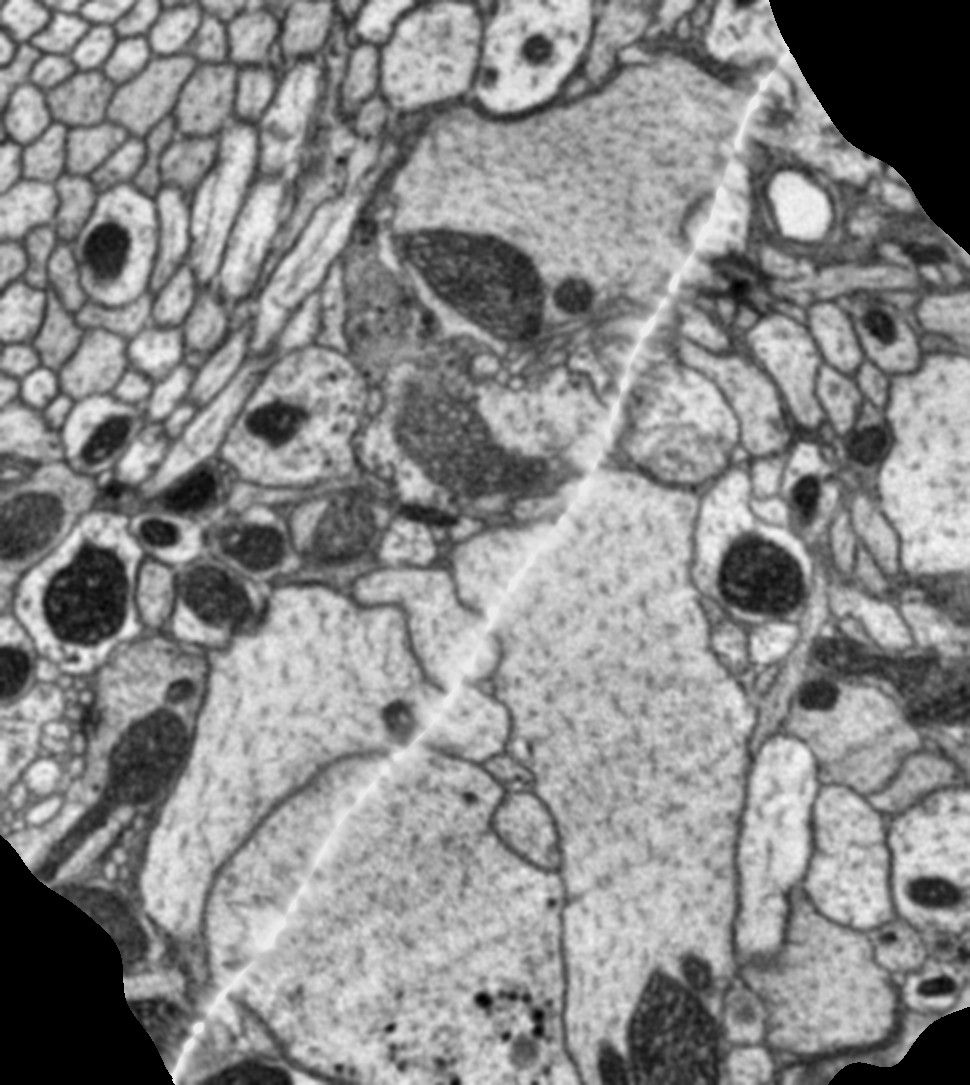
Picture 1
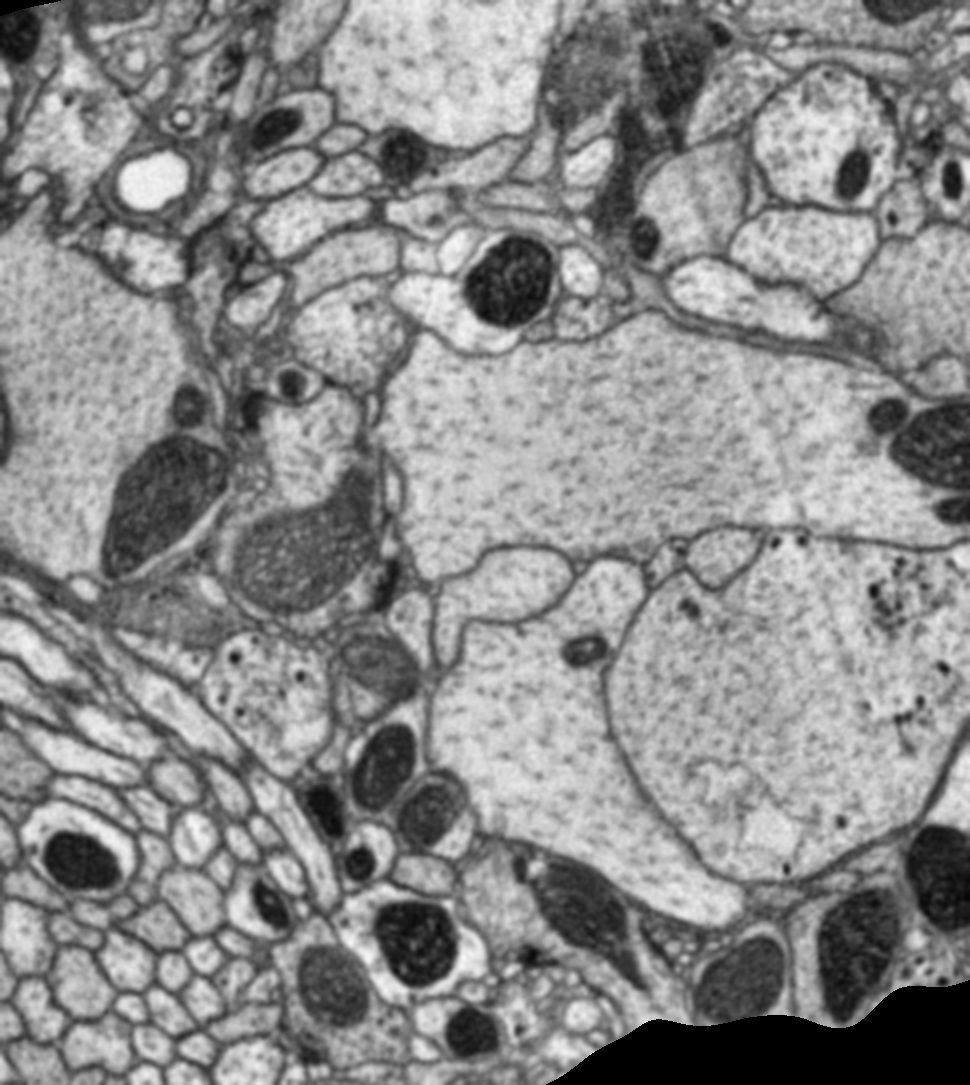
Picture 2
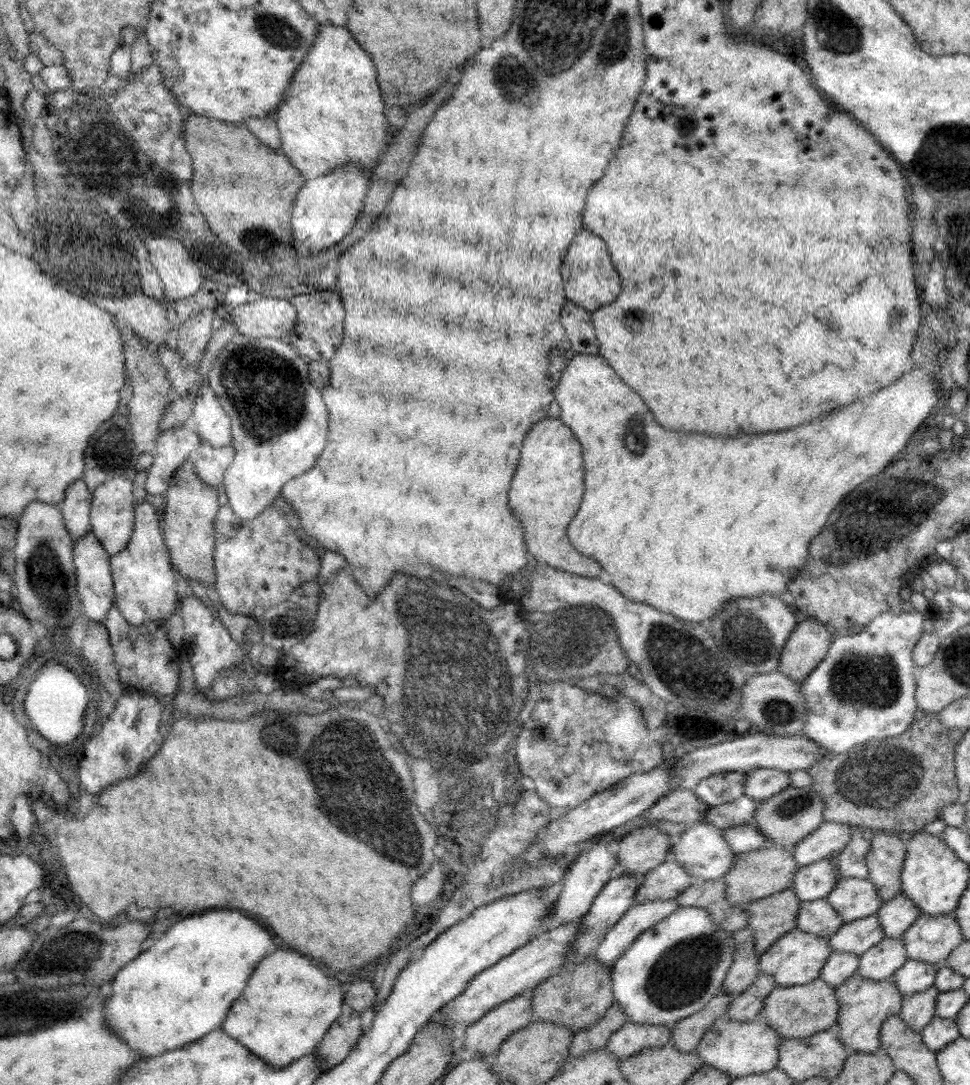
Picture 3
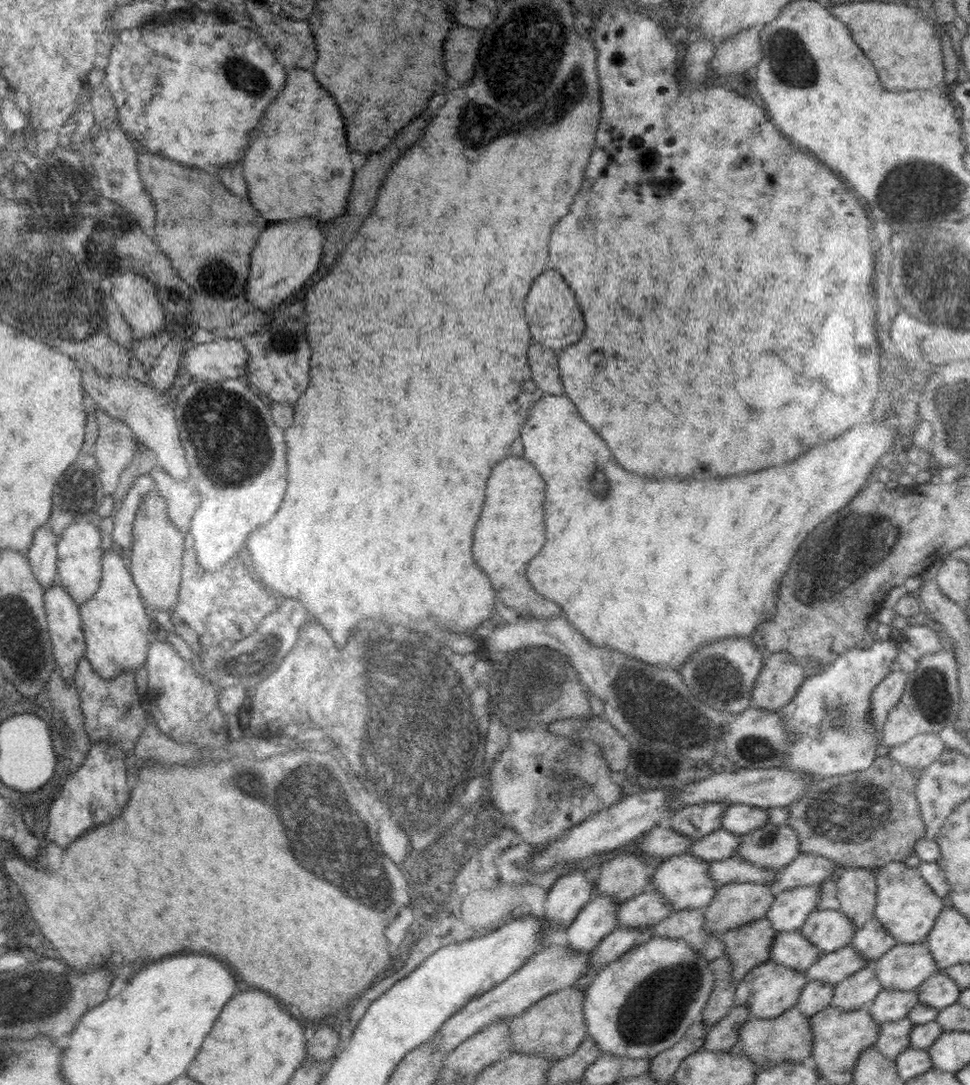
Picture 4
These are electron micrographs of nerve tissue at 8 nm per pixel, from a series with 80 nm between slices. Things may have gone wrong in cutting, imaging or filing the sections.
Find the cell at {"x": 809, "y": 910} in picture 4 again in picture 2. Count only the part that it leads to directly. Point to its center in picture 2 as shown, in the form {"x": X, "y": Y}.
{"x": 205, "y": 957}

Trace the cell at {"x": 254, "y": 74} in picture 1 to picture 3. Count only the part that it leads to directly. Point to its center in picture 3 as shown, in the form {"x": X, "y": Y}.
{"x": 484, "y": 1038}

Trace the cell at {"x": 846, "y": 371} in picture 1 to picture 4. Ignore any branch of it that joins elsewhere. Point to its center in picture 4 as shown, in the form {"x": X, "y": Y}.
{"x": 64, "y": 620}

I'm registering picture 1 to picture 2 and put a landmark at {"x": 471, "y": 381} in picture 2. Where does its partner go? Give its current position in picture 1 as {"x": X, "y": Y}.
{"x": 653, "y": 549}

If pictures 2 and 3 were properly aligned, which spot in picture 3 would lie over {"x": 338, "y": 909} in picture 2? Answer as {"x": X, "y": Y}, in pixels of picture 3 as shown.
{"x": 805, "y": 746}

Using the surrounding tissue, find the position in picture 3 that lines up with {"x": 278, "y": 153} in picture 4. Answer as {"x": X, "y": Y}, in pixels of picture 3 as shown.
{"x": 316, "y": 113}

